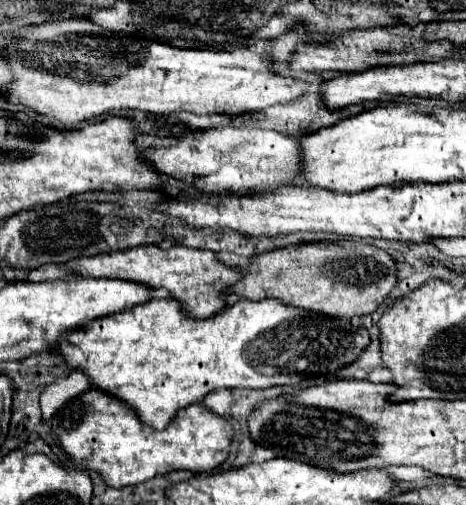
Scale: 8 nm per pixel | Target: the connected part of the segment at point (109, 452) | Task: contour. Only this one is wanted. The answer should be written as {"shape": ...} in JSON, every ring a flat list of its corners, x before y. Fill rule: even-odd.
{"shape":[[89,388,87,392,67,400,53,416,53,432,77,466,97,470,103,476,103,480,113,488,135,486,149,478,169,474,173,470,193,470,193,472,213,470,227,460,233,442,233,426,223,416,215,414,203,404,189,406,187,410,183,410,183,414,179,414,179,418,175,418,175,422,171,422,171,426,167,426,167,430,159,432,141,422,141,418,125,402,99,388]]}

